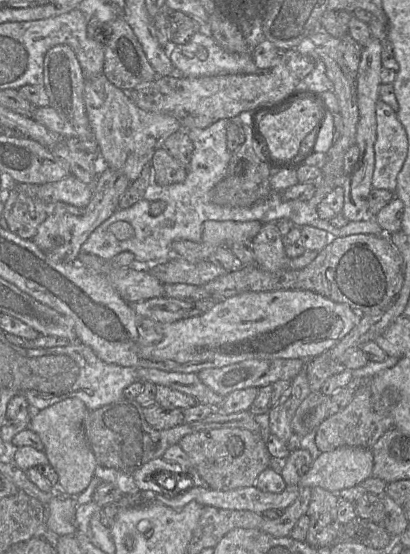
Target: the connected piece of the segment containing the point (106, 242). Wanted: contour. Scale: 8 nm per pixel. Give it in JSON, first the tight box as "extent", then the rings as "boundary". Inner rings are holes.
{"extent":[81,113,385,266],"boundary":[[[246,113],[231,119],[218,120],[204,129],[191,129],[187,131],[194,150],[190,164],[187,167],[187,177],[184,182],[167,186],[151,183],[141,200],[125,209],[117,209],[113,215],[98,226],[81,246],[81,254],[92,254],[105,260],[113,259],[118,254],[128,251],[134,254],[135,264],[151,266],[157,262],[165,262],[172,257],[172,243],[179,240],[201,242],[202,225],[206,221],[221,222],[247,222],[260,221],[261,223],[276,222],[279,219],[289,219],[295,227],[312,226],[322,229],[332,237],[346,237],[353,234],[385,235],[384,230],[375,220],[369,217],[362,221],[349,221],[341,228],[333,227],[327,220],[319,217],[316,207],[310,201],[283,200],[282,194],[272,191],[265,199],[250,207],[220,206],[210,199],[210,191],[225,176],[231,152],[227,147],[227,125],[236,123],[243,127],[246,125],[253,131],[254,120],[246,117]],[[117,221],[129,223],[134,229],[134,236],[120,241],[110,231],[111,224]]]}

